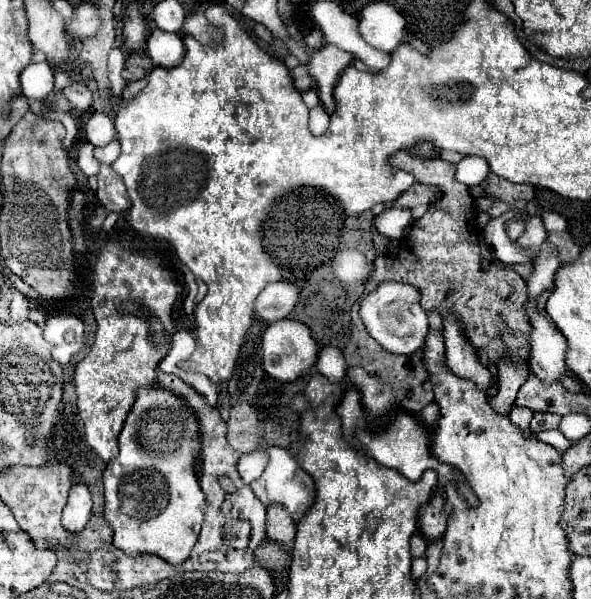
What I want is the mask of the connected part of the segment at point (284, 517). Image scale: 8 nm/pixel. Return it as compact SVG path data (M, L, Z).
M270 504L268 512L266 512L266 530L268 530L270 540L288 544L294 540L296 524L294 524L290 512L286 512L286 508L282 508L282 504Z

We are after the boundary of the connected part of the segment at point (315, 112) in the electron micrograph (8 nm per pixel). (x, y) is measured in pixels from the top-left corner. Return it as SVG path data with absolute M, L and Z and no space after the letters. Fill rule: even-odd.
M318 104L316 108L310 110L310 132L314 136L322 136L328 128L328 120L330 120L330 116L328 116L326 108L322 104Z

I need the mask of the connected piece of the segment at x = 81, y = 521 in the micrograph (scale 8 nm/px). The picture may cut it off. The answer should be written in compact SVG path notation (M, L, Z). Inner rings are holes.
M72 484L68 494L68 504L62 512L62 526L70 532L80 532L92 512L92 496L84 484Z

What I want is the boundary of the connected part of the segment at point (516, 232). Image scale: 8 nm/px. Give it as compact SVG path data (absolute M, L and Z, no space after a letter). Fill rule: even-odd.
M512 218L506 222L506 234L510 236L510 240L518 240L522 236L522 232L526 230L526 222L522 218Z

